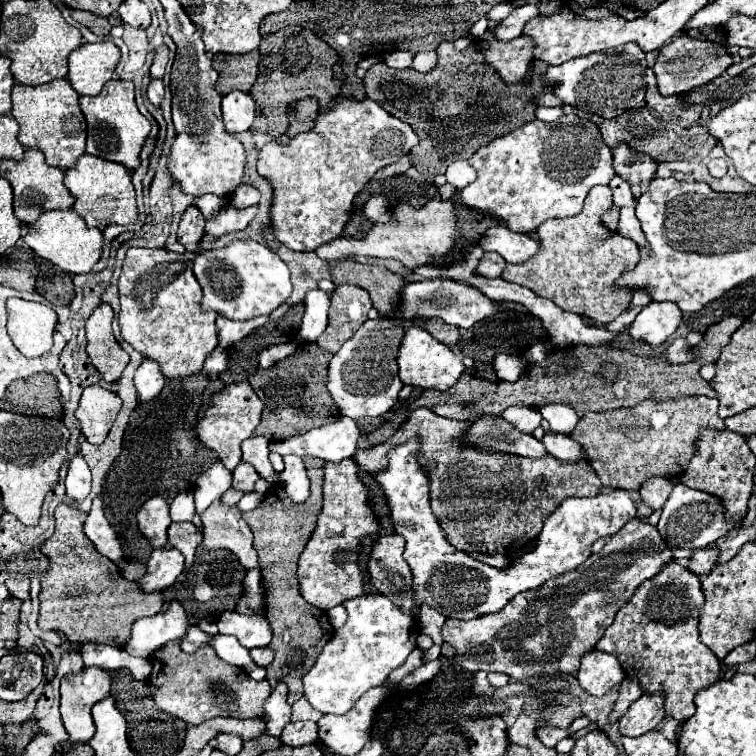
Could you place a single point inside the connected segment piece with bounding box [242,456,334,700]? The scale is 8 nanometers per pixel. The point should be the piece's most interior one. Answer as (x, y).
(281, 528)

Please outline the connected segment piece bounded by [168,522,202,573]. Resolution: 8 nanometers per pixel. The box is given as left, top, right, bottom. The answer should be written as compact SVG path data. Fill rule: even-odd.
M192 522L170 524L170 528L168 528L168 542L170 542L172 548L180 550L186 556L184 573L187 573L194 563L196 546L202 542L200 530Z

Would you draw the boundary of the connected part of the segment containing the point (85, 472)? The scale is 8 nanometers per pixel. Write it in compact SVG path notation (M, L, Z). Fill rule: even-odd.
M76 454L68 464L68 476L66 476L66 492L76 502L84 500L90 494L90 468L86 460Z

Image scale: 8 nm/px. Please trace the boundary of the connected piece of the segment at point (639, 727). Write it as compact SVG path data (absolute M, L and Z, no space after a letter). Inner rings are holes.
M642 694L620 718L618 730L624 736L636 738L654 730L664 716L664 698L660 698L660 694Z

